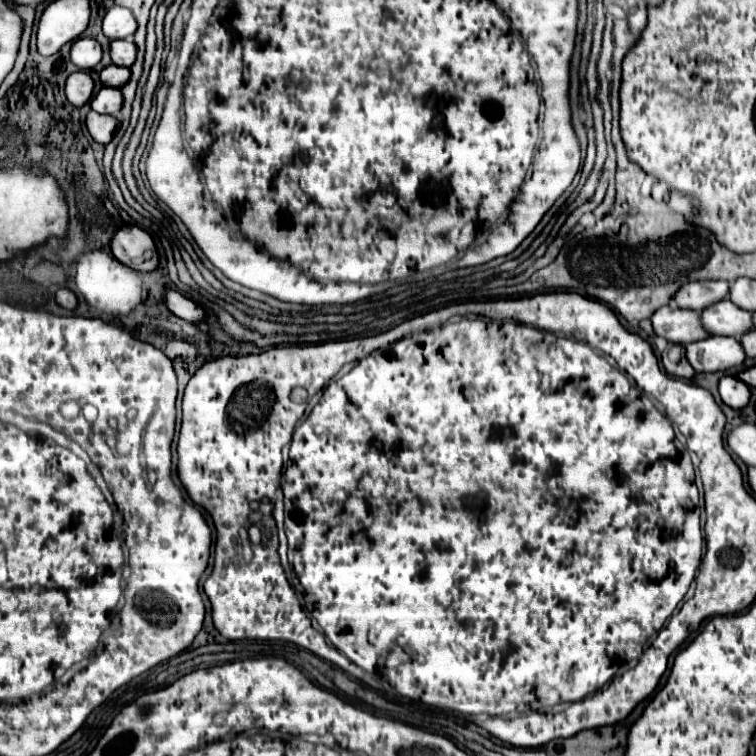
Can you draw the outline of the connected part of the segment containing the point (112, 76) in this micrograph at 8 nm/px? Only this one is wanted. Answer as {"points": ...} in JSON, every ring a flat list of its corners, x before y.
{"points":[[109,65,101,71,101,83,109,87,123,87,131,77,129,67,119,67,119,65]]}

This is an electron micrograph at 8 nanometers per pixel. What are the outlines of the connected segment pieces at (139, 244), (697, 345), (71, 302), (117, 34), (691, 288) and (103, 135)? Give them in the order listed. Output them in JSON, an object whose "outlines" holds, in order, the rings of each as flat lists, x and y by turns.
{"outlines":[[[123,225,111,237,109,247,123,265,135,271,155,271,159,267,159,253,153,237,137,225]],[[713,335,687,345,687,359,697,373,715,373,739,367,745,361,743,345,737,337]],[[59,289,57,295,55,295,55,299,57,299,57,303,59,303,63,309,67,309,67,311,73,311,73,309,77,307,77,297,75,297,75,293,69,291,69,289]],[[113,5,103,19,103,33,113,39,131,39,137,29,137,21,127,7]],[[691,281,677,291,675,303,683,309,703,311,707,309,707,305,725,299,727,289,729,289,727,281]],[[89,111,89,115,87,115,87,129,89,129,91,137,97,143,107,145,113,139,115,127,117,127,117,119,113,115,101,115,101,113]]]}

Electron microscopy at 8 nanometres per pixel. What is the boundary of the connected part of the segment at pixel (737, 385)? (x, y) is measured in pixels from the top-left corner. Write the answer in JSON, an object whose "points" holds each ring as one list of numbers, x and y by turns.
{"points":[[731,375,721,377,719,393,721,393,723,403,733,409,743,409,751,399,751,389,747,385,743,385,743,381,739,381,737,377,731,377]]}

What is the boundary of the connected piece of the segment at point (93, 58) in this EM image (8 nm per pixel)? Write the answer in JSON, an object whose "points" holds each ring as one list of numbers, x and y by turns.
{"points":[[81,37,71,47,71,61,79,69,93,69,103,57,101,45,91,37]]}

